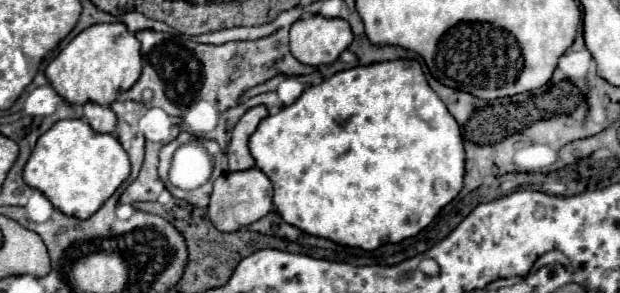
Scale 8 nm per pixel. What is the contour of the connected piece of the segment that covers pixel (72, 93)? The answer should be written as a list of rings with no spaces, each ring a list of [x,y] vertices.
[[[120,22],[114,24],[94,24],[80,32],[46,68],[46,78],[50,86],[68,104],[84,106],[86,102],[112,104],[118,100],[120,92],[132,88],[142,70],[140,42],[134,34]]]

